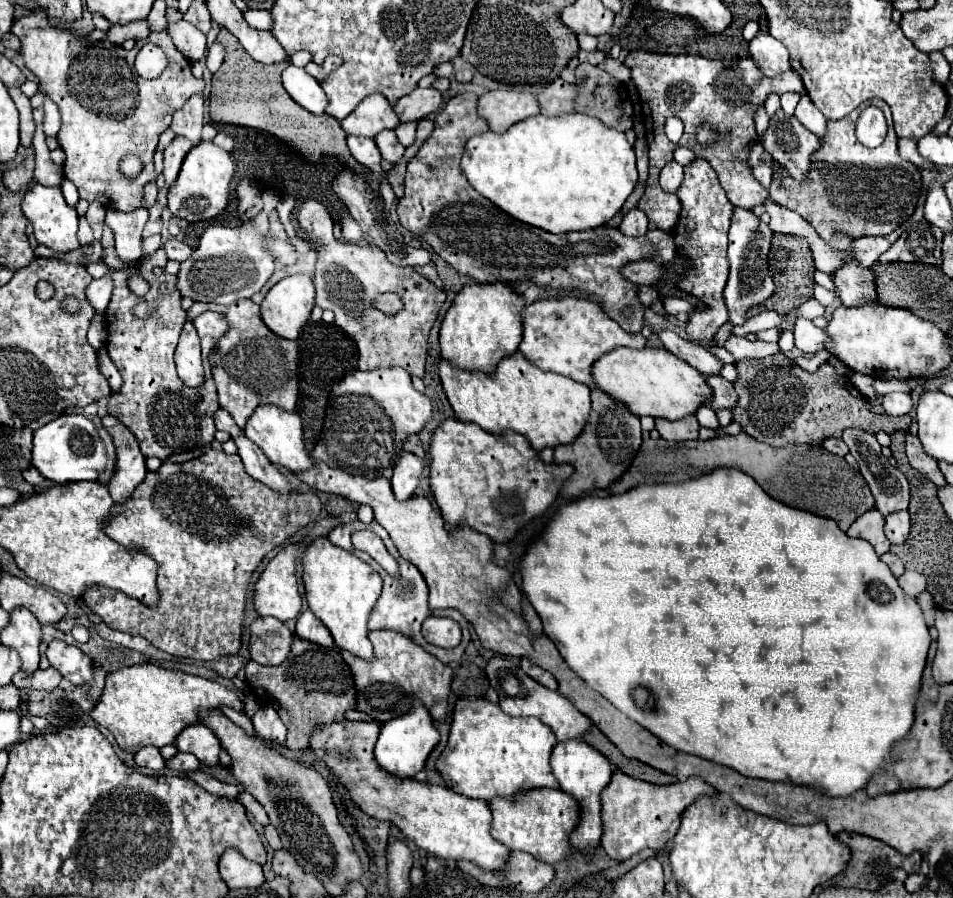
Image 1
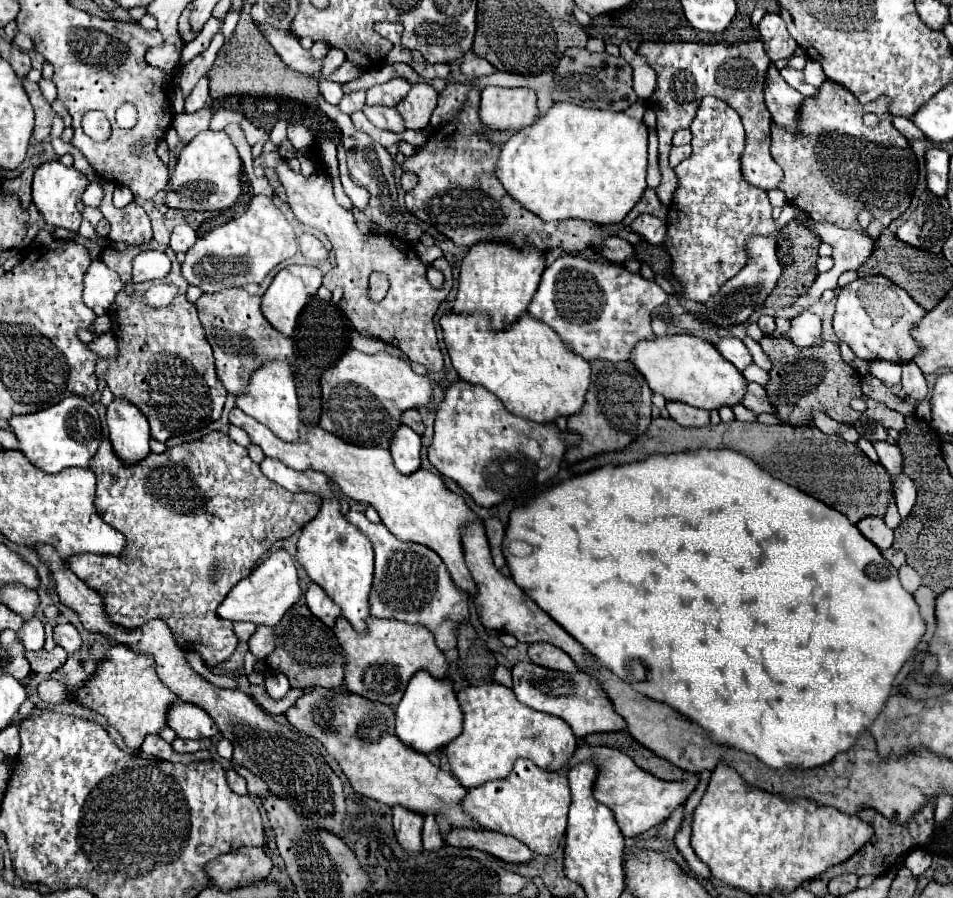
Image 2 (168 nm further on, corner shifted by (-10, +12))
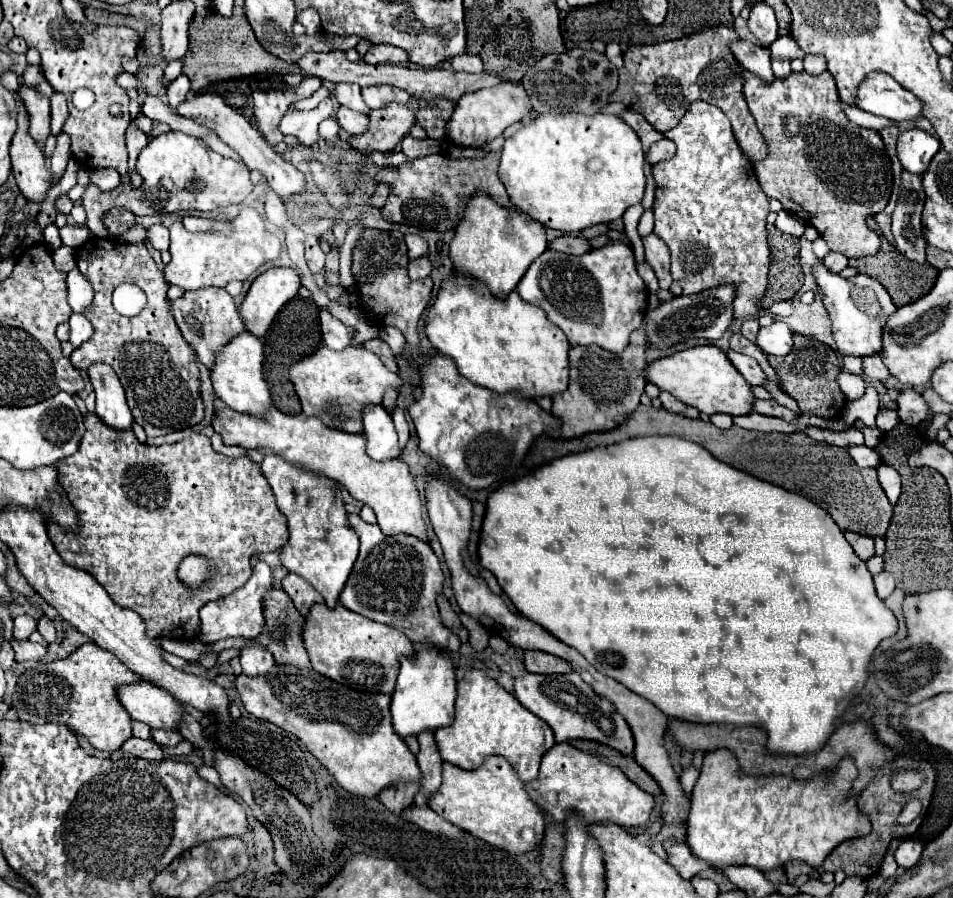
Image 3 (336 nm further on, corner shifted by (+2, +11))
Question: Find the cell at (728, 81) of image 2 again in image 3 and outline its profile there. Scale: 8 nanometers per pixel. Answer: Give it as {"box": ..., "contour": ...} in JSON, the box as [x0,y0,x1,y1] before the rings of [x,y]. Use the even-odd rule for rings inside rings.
{"box":[610,27,768,165],"contour":[[[716,27],[676,41],[630,45],[624,53],[624,67],[620,69],[618,89],[612,93],[610,101],[620,101],[628,109],[638,111],[656,131],[662,133],[674,129],[680,123],[692,101],[700,99],[712,103],[728,115],[742,153],[750,159],[752,165],[756,165],[760,159],[766,159],[768,145],[764,143],[764,137],[760,135],[754,117],[746,107],[742,93],[744,69],[730,51],[730,43],[734,41],[740,41],[734,29]]]}

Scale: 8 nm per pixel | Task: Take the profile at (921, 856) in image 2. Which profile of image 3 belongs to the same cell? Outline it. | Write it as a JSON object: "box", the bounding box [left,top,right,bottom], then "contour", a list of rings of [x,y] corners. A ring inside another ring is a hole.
{"box":[894,839,924,869],"contour":[[[906,839],[906,841],[902,841],[902,843],[898,845],[896,853],[894,853],[898,867],[902,867],[902,869],[912,869],[912,867],[916,867],[918,861],[920,861],[922,849],[924,849],[922,843],[916,841],[916,839]]]}

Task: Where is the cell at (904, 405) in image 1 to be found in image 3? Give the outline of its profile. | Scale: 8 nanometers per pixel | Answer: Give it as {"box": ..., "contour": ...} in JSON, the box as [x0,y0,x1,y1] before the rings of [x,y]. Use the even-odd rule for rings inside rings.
{"box":[896,389,928,425],"contour":[[[904,389],[904,391],[900,391],[900,395],[896,399],[896,411],[904,423],[918,425],[926,417],[928,407],[926,407],[922,395],[918,395],[914,389]]]}

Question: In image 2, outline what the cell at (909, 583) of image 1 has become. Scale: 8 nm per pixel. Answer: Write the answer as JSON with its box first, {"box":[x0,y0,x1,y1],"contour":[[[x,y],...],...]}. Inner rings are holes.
{"box":[898,566,920,592],"contour":[[[900,566],[898,568],[898,578],[900,578],[900,584],[906,592],[914,592],[918,586],[920,586],[920,576],[916,574],[916,570],[912,570],[910,566]]]}

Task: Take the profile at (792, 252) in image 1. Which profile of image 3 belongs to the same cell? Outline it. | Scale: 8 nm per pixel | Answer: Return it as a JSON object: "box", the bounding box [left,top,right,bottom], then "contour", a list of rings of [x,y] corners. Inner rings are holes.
{"box":[760,225,804,309],"contour":[[[768,225],[768,247],[770,247],[770,273],[768,287],[760,299],[760,307],[768,309],[778,301],[792,299],[804,283],[800,267],[800,239],[782,233],[774,225]]]}

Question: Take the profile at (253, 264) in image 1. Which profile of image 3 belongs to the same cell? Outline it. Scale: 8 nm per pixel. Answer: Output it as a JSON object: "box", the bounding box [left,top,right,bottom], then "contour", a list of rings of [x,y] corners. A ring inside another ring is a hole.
{"box":[164,207,282,289],"contour":[[[246,207],[240,211],[240,215],[232,221],[234,229],[228,235],[220,233],[188,233],[180,221],[170,225],[170,253],[172,261],[164,267],[166,281],[170,285],[178,285],[182,289],[200,289],[200,287],[224,287],[228,281],[244,281],[248,279],[258,267],[262,267],[268,261],[274,261],[280,257],[282,251],[282,241],[278,239],[276,233],[268,231],[264,217],[258,213],[254,207]]]}

